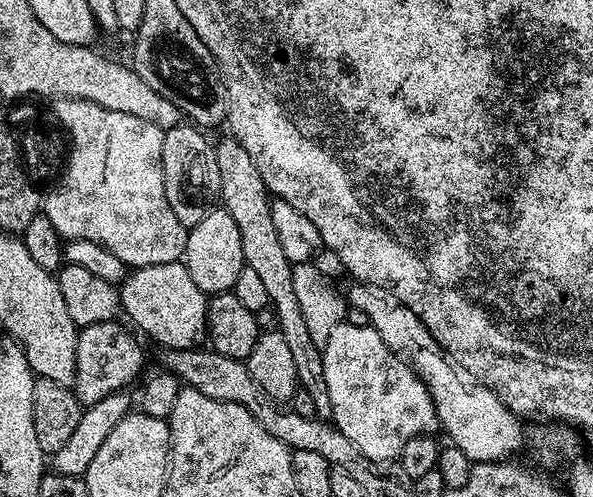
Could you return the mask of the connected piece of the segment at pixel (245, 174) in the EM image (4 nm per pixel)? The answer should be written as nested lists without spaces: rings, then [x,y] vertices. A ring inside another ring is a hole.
[[[232,137],[216,140],[215,150],[217,153],[217,164],[219,165],[219,185],[221,186],[220,206],[224,207],[227,213],[239,225],[239,242],[243,244],[243,257],[245,266],[250,267],[257,276],[259,282],[267,288],[269,307],[277,318],[276,330],[283,333],[287,346],[295,361],[295,373],[300,390],[307,392],[315,400],[315,413],[317,418],[326,421],[332,420],[333,410],[331,409],[331,393],[327,393],[327,377],[323,377],[323,357],[321,348],[311,341],[311,332],[307,329],[307,320],[303,317],[303,309],[299,309],[299,297],[295,297],[295,281],[293,280],[293,264],[287,261],[279,242],[279,236],[275,234],[275,224],[271,222],[271,196],[265,188],[263,177],[259,177],[259,169],[255,169],[255,161],[251,161],[251,153],[239,145],[239,141]]]

